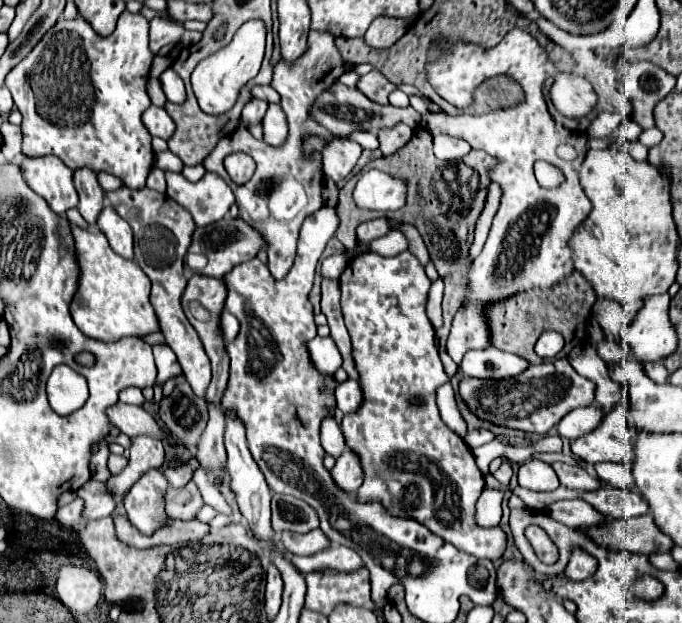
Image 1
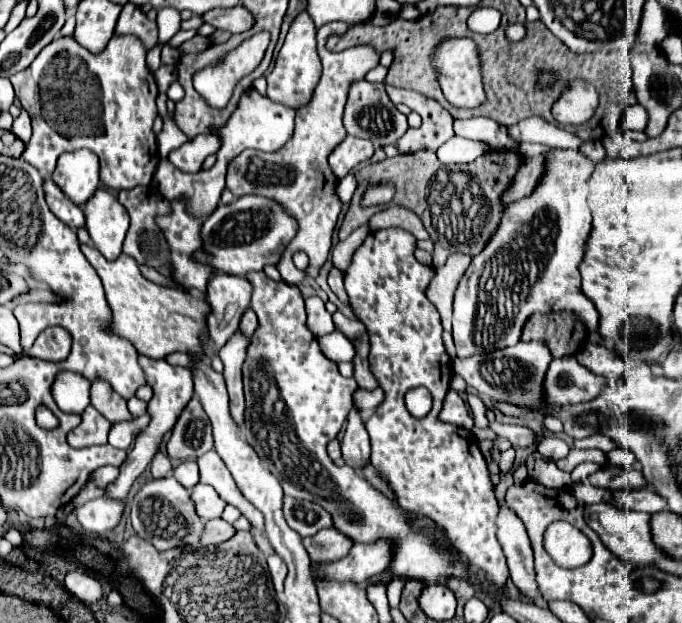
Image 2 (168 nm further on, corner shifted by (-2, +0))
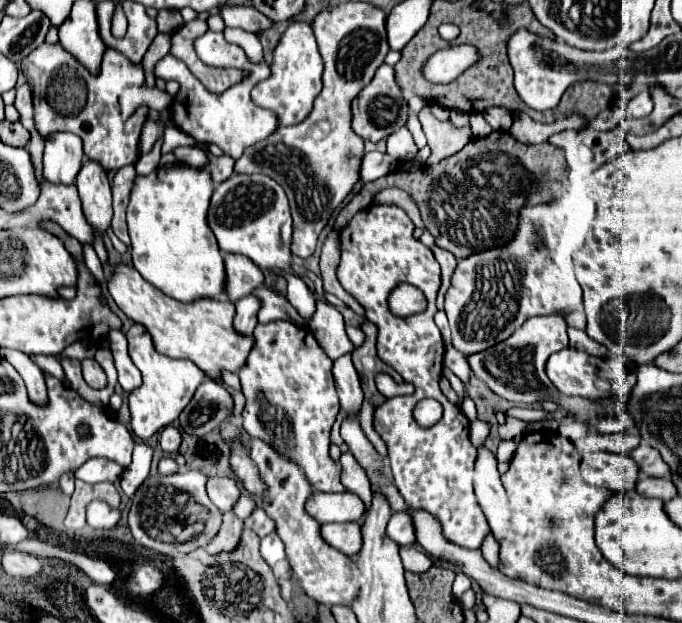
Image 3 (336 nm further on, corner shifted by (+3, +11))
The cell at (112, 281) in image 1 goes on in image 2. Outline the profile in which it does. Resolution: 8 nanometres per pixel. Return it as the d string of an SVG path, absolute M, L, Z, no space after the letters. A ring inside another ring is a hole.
M81 245L81 251L103 281L105 299L111 309L111 331L117 337L129 339L139 355L151 359L163 359L173 351L193 351L203 355L199 345L199 333L207 331L207 301L197 301L189 293L155 285L153 281L143 277L137 261L131 255L123 253L115 261L109 261L93 245Z

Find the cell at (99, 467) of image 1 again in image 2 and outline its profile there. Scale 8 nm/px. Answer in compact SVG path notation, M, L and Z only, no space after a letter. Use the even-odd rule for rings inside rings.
M87 407L81 417L83 417L81 425L67 435L69 445L74 448L107 445L111 423L103 419L103 415L95 411L95 407Z

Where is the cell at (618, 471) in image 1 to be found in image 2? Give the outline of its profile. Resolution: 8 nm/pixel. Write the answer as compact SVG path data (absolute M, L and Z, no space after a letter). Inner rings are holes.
M617 447L615 451L611 451L611 455L607 455L607 465L609 467L633 467L639 469L639 465L635 463L635 455L631 455L631 451L627 451L627 447Z

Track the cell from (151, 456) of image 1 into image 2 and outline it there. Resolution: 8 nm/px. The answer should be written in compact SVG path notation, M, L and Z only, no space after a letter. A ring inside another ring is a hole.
M157 451L155 455L153 455L153 459L151 459L151 475L155 477L155 479L161 479L161 477L167 477L169 473L171 473L171 461L169 461L169 457L167 457L167 453L163 453L163 451Z

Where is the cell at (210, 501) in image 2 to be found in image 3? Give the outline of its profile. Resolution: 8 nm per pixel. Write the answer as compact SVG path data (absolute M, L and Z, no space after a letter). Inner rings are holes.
M214 476L208 480L206 484L208 488L208 496L210 500L214 500L214 504L220 508L220 510L232 510L236 500L240 498L242 490L238 486L238 482L234 478L226 478L226 476Z

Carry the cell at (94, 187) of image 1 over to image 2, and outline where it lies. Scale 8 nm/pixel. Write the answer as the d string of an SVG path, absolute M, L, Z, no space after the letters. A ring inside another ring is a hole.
M91 151L61 155L59 167L53 173L53 181L77 207L83 209L83 205L95 195L101 185L97 155L91 155Z

